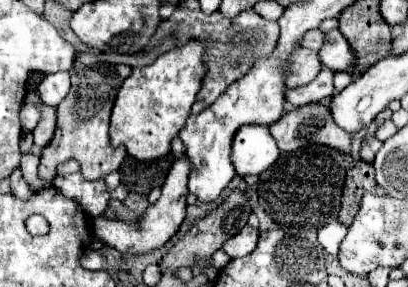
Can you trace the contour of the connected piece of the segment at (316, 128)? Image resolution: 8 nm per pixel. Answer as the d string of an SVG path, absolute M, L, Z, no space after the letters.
M323 103L295 107L293 111L285 113L281 121L273 123L269 129L281 151L297 151L305 145L327 145L341 153L351 153L351 133L339 129L339 125L333 121L333 115L329 115L329 107Z

